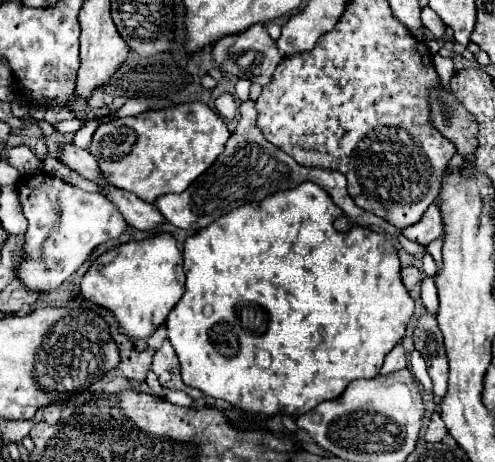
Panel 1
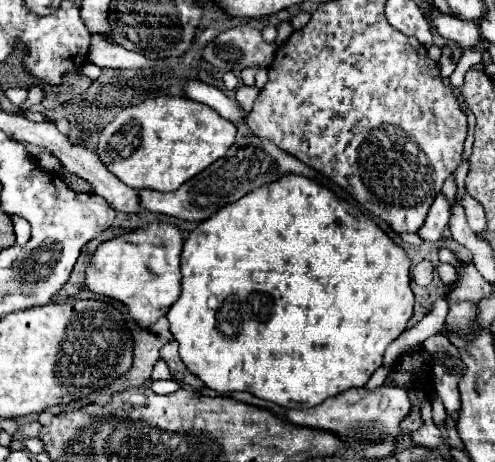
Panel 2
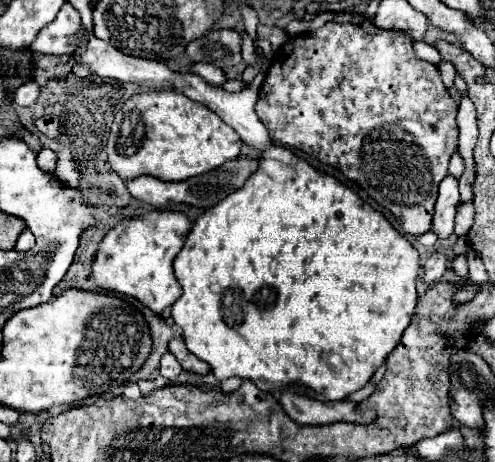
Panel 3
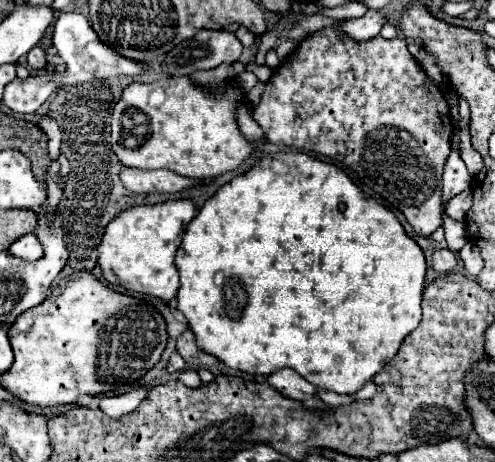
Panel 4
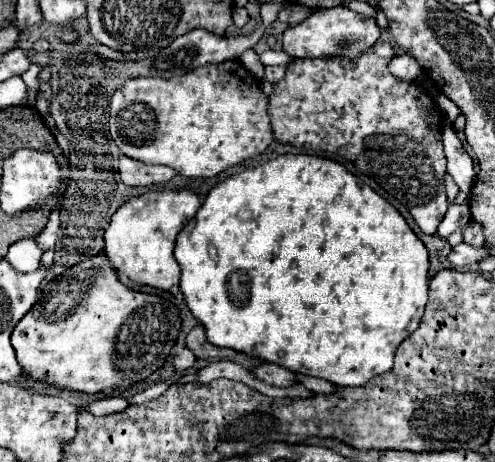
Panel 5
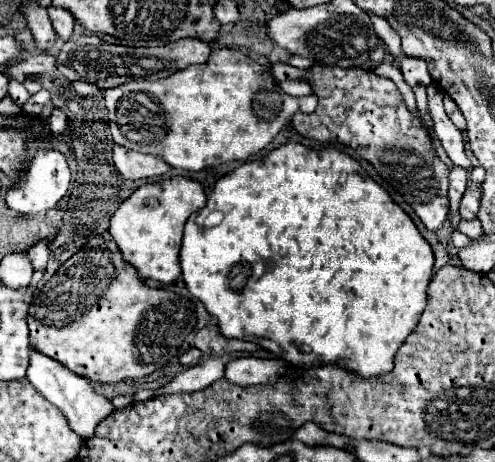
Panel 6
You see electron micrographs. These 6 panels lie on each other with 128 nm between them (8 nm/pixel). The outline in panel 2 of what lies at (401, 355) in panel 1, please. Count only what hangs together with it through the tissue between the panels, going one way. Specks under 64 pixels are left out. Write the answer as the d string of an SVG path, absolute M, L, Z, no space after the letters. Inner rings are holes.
M388 366L388 368L378 368L374 374L372 374L372 378L366 382L366 386L364 386L364 390L374 390L374 388L378 388L378 386L382 386L384 384L384 380L386 380L386 376L388 376L388 372L392 370L392 366Z

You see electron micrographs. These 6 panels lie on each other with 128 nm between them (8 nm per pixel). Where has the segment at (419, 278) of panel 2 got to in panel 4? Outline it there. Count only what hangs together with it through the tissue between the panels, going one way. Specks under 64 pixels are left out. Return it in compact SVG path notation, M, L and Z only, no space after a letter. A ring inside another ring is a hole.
M448 248L436 250L434 256L432 256L432 268L434 268L436 272L440 272L440 274L450 272L450 270L456 266L456 262L458 262L458 256L456 256L452 250L448 250Z

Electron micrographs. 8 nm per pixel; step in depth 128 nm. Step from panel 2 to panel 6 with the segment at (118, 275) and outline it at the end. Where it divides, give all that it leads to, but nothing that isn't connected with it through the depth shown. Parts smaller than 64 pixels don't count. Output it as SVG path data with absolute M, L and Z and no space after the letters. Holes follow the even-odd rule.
M174 176L162 182L144 184L134 194L124 200L110 218L110 234L114 236L124 260L138 268L144 280L156 280L162 284L172 284L180 272L180 246L182 230L188 216L206 204L204 186L198 180Z

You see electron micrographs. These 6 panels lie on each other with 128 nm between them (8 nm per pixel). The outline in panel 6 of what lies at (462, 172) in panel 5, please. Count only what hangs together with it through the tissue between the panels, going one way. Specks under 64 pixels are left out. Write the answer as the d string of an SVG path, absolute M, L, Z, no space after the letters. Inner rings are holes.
M430 84L428 86L428 114L434 122L434 132L442 144L442 148L446 150L448 158L456 166L470 168L470 160L464 154L464 138L462 138L460 130L446 116L444 108L442 108L442 98L444 98L442 88L438 84Z

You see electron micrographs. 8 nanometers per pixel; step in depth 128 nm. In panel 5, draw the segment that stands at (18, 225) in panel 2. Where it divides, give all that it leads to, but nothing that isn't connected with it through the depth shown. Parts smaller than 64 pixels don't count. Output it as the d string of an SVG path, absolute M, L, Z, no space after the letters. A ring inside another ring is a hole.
M20 240L10 246L10 250L6 254L6 262L16 272L28 274L40 266L40 256L42 256L42 250L36 244L36 240Z

